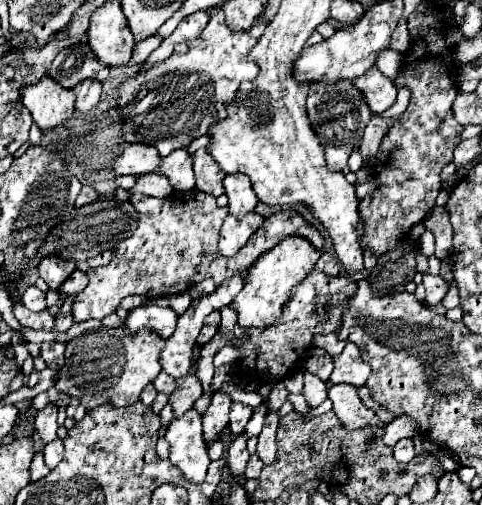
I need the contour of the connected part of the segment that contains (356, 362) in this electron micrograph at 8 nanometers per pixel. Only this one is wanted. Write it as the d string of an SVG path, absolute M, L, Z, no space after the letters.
M346 343L344 351L334 357L334 371L326 381L328 387L336 383L350 383L354 387L362 387L370 375L370 365L362 361L360 349L354 343Z

